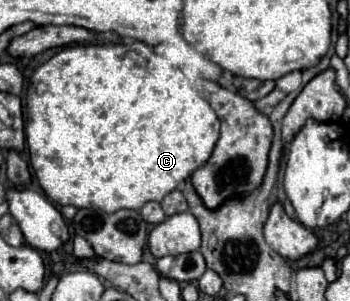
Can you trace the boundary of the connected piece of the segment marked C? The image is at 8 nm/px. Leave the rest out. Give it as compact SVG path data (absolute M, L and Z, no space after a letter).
M142 41L134 43L110 43L110 45L96 45L96 43L86 43L86 45L72 45L66 47L64 51L56 53L50 61L40 65L34 75L30 77L30 87L26 95L26 107L28 107L28 119L26 119L26 143L28 143L28 153L30 153L30 163L36 173L36 179L44 193L58 205L74 205L74 207L92 207L92 209L102 209L106 213L114 213L118 209L140 209L146 201L160 201L168 193L172 193L178 183L186 181L198 167L206 165L210 159L216 141L220 137L220 119L210 107L210 103L198 95L198 91L188 83L184 73L170 63L154 49Z

